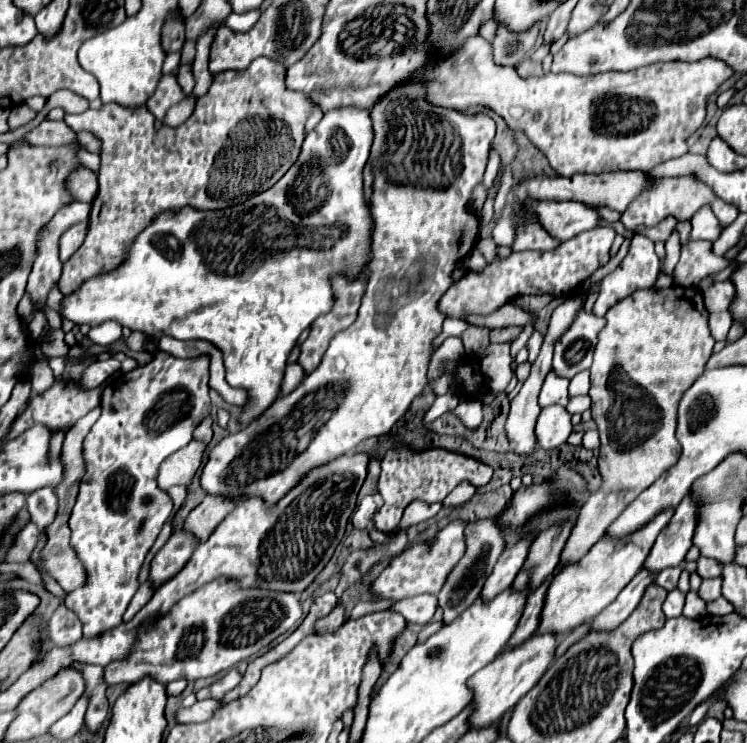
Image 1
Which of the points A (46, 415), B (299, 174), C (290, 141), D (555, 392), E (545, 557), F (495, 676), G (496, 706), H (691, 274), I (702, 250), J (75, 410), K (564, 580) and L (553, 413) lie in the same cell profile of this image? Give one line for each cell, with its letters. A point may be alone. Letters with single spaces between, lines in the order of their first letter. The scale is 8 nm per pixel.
A J
B
C
D
E
F G
H I
K
L

